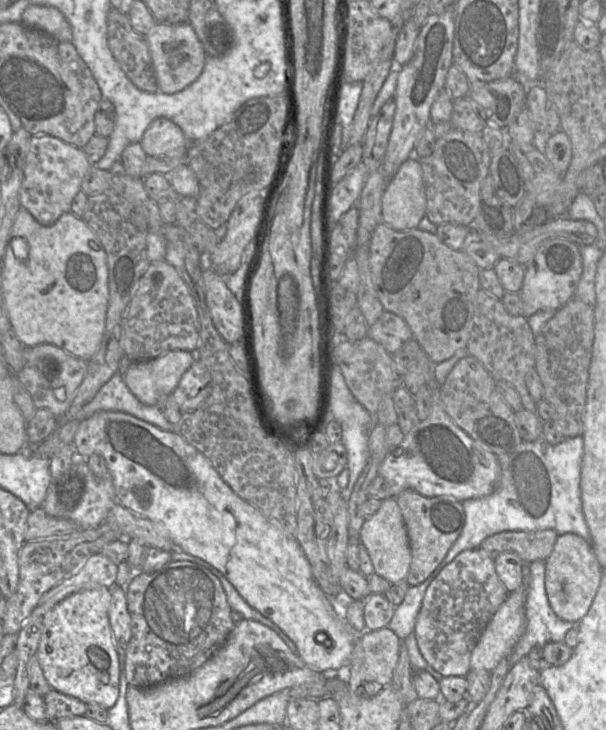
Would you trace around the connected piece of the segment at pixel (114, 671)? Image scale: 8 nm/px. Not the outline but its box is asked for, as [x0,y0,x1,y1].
[36,586,120,709]

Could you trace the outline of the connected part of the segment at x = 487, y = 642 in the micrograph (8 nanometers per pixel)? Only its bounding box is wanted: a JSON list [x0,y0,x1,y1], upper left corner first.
[470,585,526,671]

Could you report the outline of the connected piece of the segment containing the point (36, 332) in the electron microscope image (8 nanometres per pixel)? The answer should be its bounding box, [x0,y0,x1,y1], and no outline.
[2,208,109,361]

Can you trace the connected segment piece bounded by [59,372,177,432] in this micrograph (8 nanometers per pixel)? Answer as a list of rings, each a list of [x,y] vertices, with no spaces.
[[[114,374],[97,392],[94,398],[84,405],[78,413],[69,413],[59,419],[59,425],[72,420],[82,421],[99,411],[120,411],[146,421],[170,432],[177,432],[177,426],[171,424],[157,405],[142,404],[129,390],[123,376]]]

